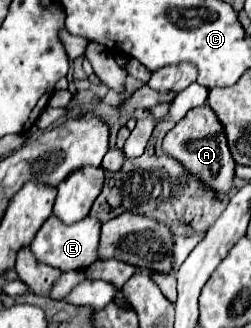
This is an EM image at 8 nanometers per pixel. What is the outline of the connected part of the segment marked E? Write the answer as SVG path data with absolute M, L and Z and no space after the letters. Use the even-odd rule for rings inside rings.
M51 215L45 225L39 229L39 233L35 235L33 243L31 243L31 251L37 257L39 263L51 265L51 267L59 267L63 271L71 271L71 269L87 269L93 261L97 261L97 243L99 243L99 227L101 223L85 217L79 223L73 225L65 225L63 221L59 221L55 215Z

